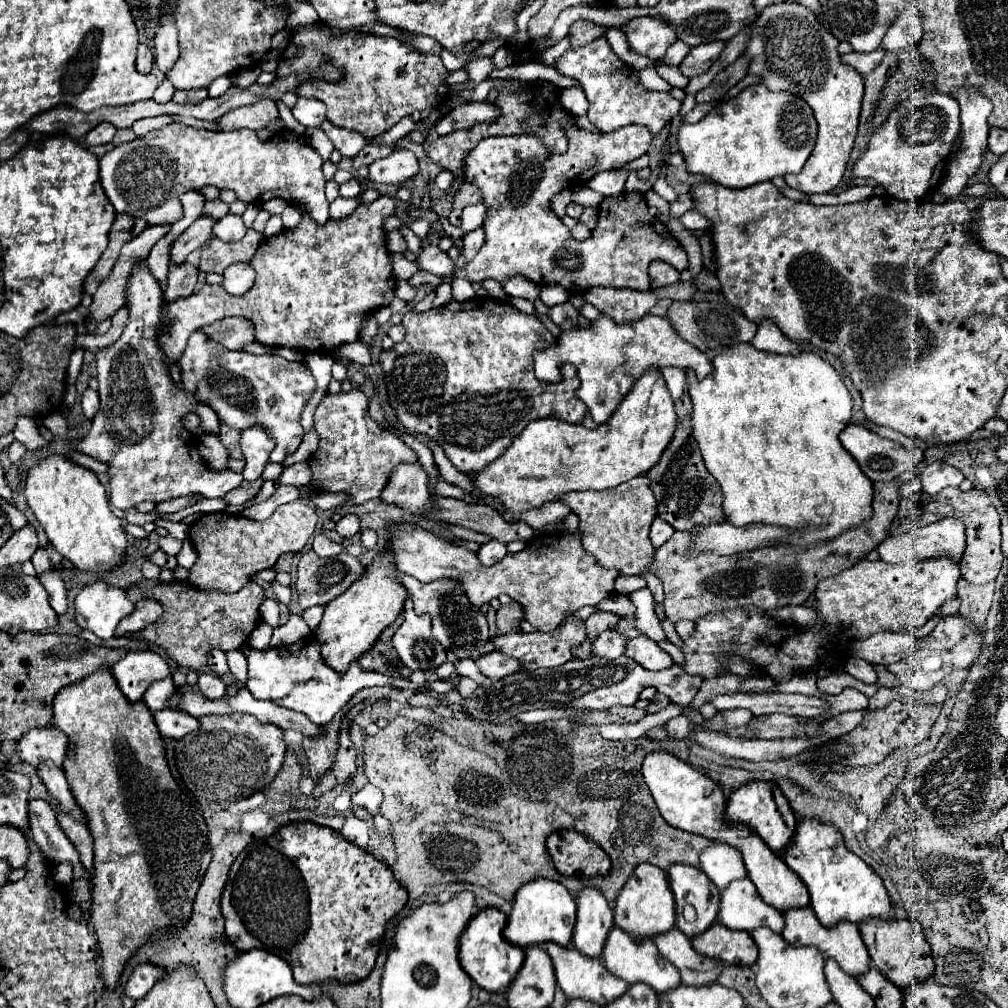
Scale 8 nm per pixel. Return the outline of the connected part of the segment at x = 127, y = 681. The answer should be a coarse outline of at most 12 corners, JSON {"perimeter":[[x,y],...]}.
{"perimeter":[[127,653],[111,673],[137,703],[153,681],[169,675],[157,653]]}

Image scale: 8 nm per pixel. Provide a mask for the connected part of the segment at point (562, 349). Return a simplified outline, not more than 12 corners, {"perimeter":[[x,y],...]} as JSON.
{"perimeter":[[609,317],[535,353],[539,381],[579,371],[601,425],[649,367],[713,365],[667,317]]}

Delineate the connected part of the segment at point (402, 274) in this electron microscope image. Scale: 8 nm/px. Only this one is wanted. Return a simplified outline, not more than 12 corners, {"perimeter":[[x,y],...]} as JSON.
{"perimeter":[[393,253],[393,273],[397,279],[411,279],[419,265]]}

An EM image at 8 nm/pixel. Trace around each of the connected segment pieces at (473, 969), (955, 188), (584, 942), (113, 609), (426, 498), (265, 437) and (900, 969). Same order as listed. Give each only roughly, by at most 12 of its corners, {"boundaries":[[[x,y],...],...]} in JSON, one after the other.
{"boundaries":[[[495,907],[471,917],[459,961],[487,991],[505,991],[523,949],[503,941],[507,915]],[[959,89],[959,149],[938,190],[957,197],[981,169],[993,105]],[[595,887],[577,895],[573,945],[599,957],[613,909]],[[95,581],[75,599],[75,621],[111,639],[135,605],[119,587]],[[421,463],[391,471],[381,499],[427,517],[431,493]],[[261,425],[241,431],[245,481],[261,477],[275,441]],[[917,919],[859,925],[875,967],[899,989],[933,975]]]}

